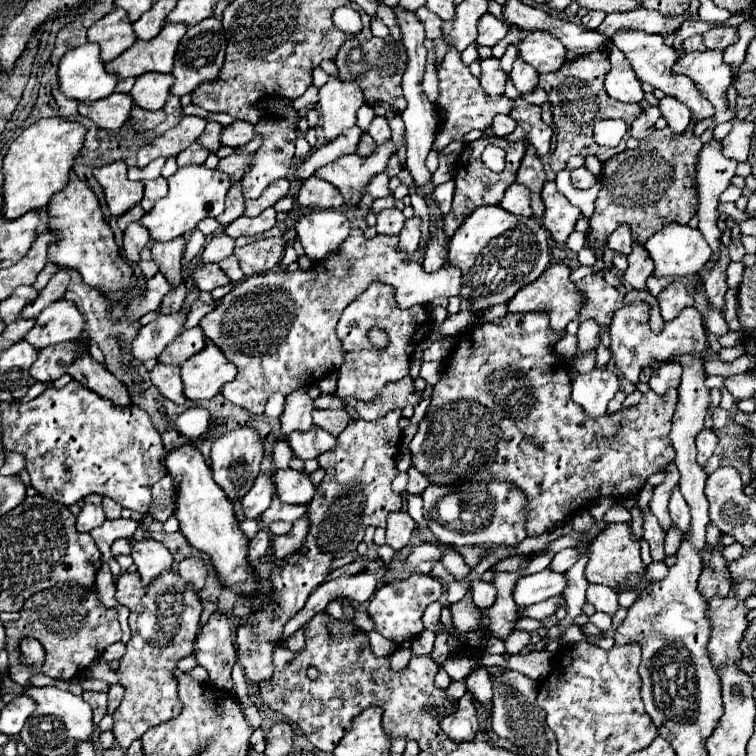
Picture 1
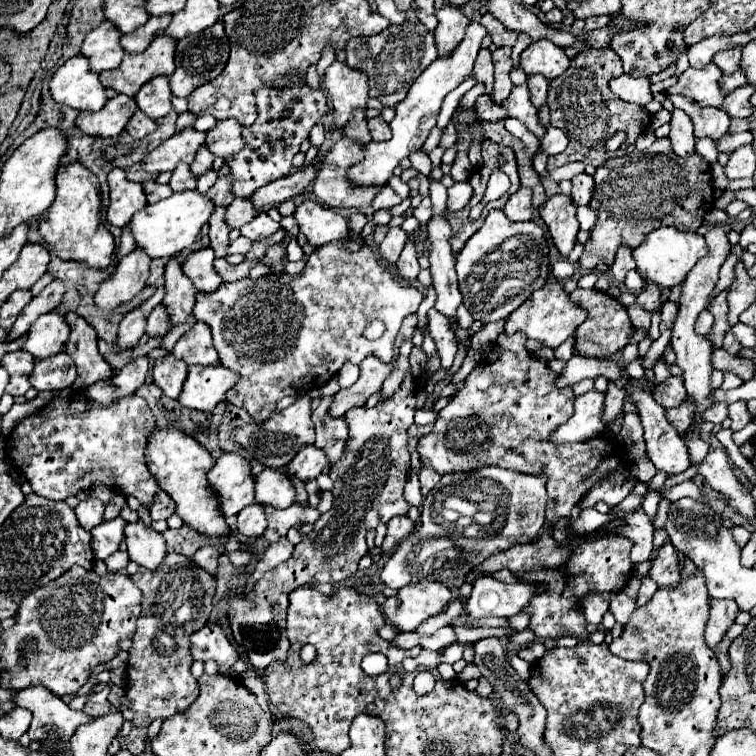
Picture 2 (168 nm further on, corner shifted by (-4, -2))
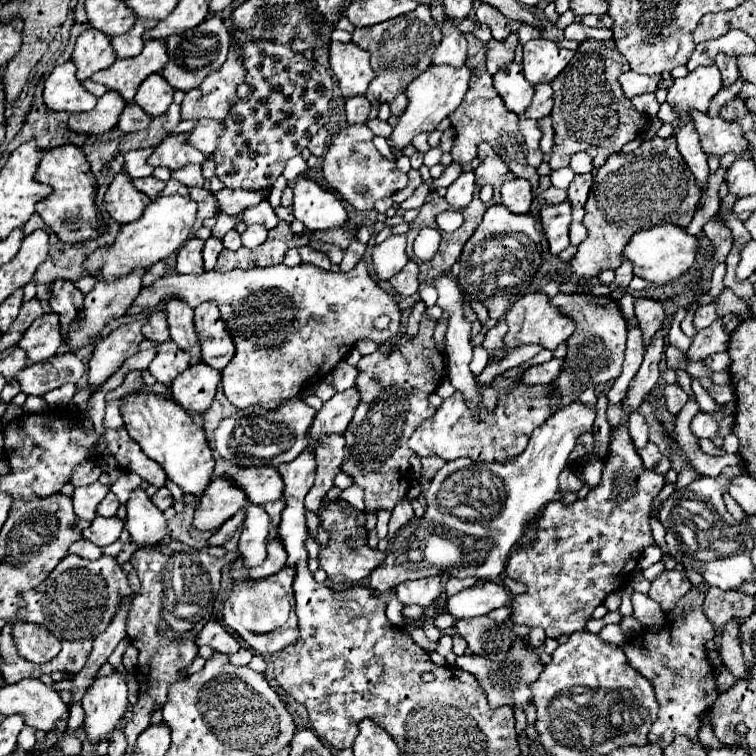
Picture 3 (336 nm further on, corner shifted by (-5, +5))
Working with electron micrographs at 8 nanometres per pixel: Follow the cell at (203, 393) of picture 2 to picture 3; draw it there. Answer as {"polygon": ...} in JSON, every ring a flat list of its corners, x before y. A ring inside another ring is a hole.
{"polygon":[[200,362,184,370,172,384,170,392,176,404,180,404,186,412,198,412,210,408,216,388,220,384,220,372]]}

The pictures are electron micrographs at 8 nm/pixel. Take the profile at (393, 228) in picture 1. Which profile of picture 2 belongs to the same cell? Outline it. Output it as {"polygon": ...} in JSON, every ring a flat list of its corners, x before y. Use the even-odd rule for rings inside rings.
{"polygon":[[389,227,385,239,379,245,379,255,393,265,399,259,399,253,403,251,403,245,405,245,407,237,409,235,401,227]]}

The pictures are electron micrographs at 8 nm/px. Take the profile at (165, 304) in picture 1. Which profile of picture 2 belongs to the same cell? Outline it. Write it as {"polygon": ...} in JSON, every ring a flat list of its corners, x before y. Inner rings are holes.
{"polygon":[[157,305,149,319,147,319,147,335,149,337,155,337,155,335,165,335,171,327,171,317,169,317,169,311,165,309,165,305]]}

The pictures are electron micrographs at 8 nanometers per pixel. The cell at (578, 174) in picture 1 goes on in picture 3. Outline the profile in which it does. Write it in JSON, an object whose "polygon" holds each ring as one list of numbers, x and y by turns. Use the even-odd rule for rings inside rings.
{"polygon":[[582,174,582,176,576,176,568,188,568,202,576,208,576,206,584,206,586,204,586,198,588,198,588,192,590,192,590,186,594,182,594,176,592,174]]}

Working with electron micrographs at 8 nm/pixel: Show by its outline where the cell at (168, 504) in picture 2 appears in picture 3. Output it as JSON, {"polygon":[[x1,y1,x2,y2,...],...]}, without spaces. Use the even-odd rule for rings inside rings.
{"polygon":[[162,486,152,498,150,498,162,512,166,510,166,508,170,508,172,506,172,502,174,502,174,498,172,498,172,494,170,494,170,490,166,488,166,486]]}

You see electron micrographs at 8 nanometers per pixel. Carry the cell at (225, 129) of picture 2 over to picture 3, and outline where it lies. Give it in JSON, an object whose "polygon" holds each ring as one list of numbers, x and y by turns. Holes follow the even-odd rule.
{"polygon":[[198,120,196,126,188,132,188,144,198,148,204,156,210,156,216,150,216,140,220,138,224,126,216,120]]}

